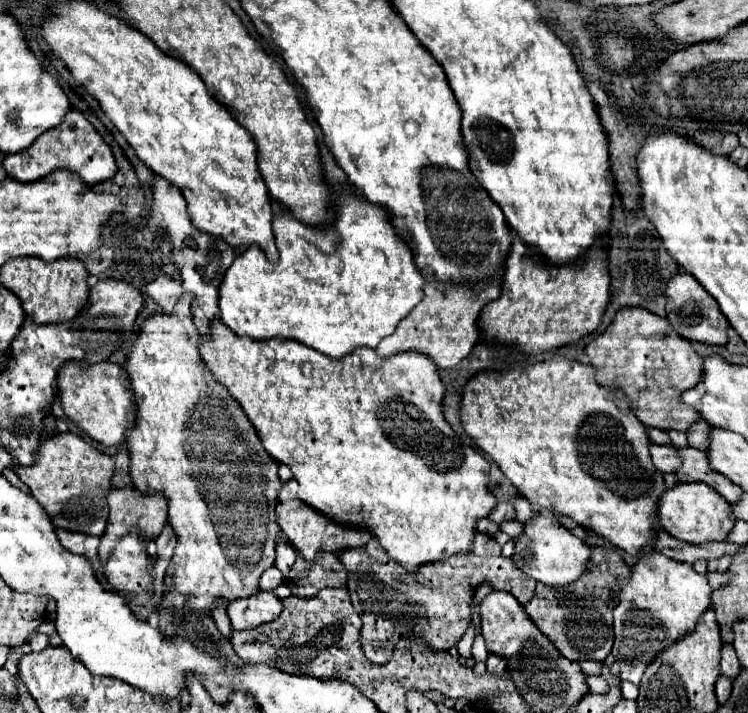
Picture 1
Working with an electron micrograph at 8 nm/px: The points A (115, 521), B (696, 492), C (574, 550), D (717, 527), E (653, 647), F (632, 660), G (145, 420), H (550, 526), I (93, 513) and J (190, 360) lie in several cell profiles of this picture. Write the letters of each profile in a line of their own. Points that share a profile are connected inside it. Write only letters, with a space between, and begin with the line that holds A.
A
B D
C H
E F
G J
I

